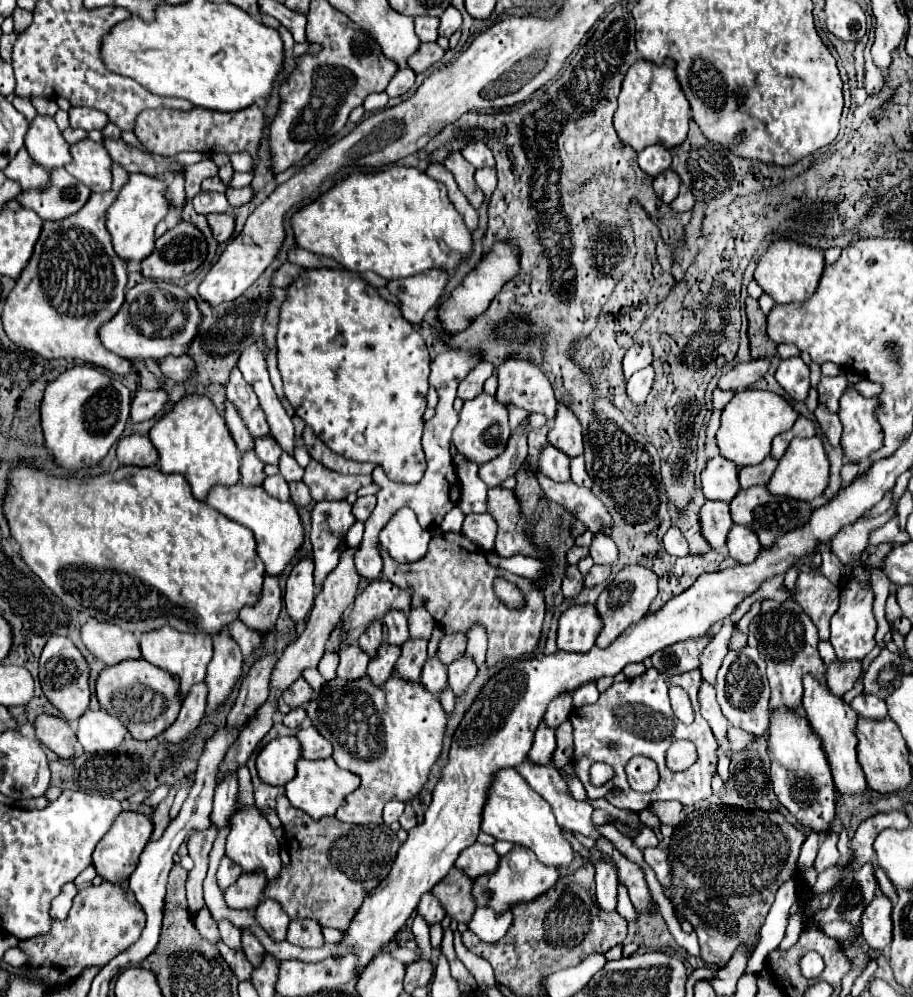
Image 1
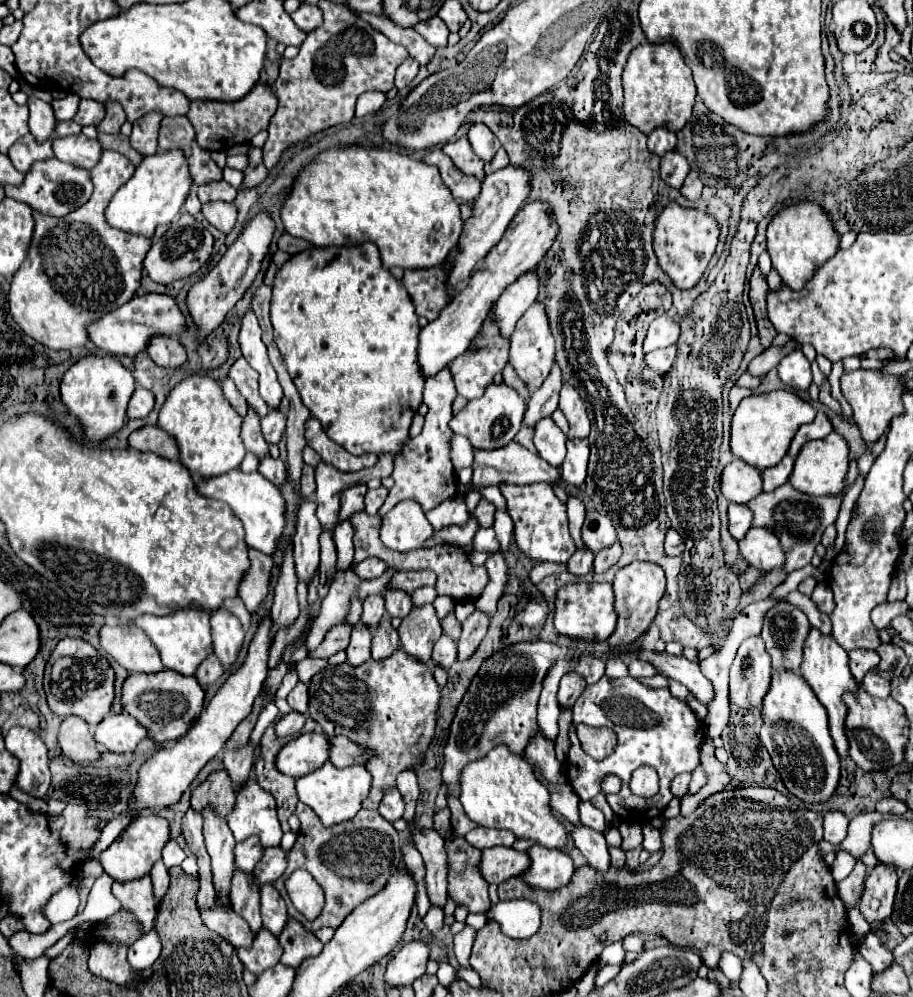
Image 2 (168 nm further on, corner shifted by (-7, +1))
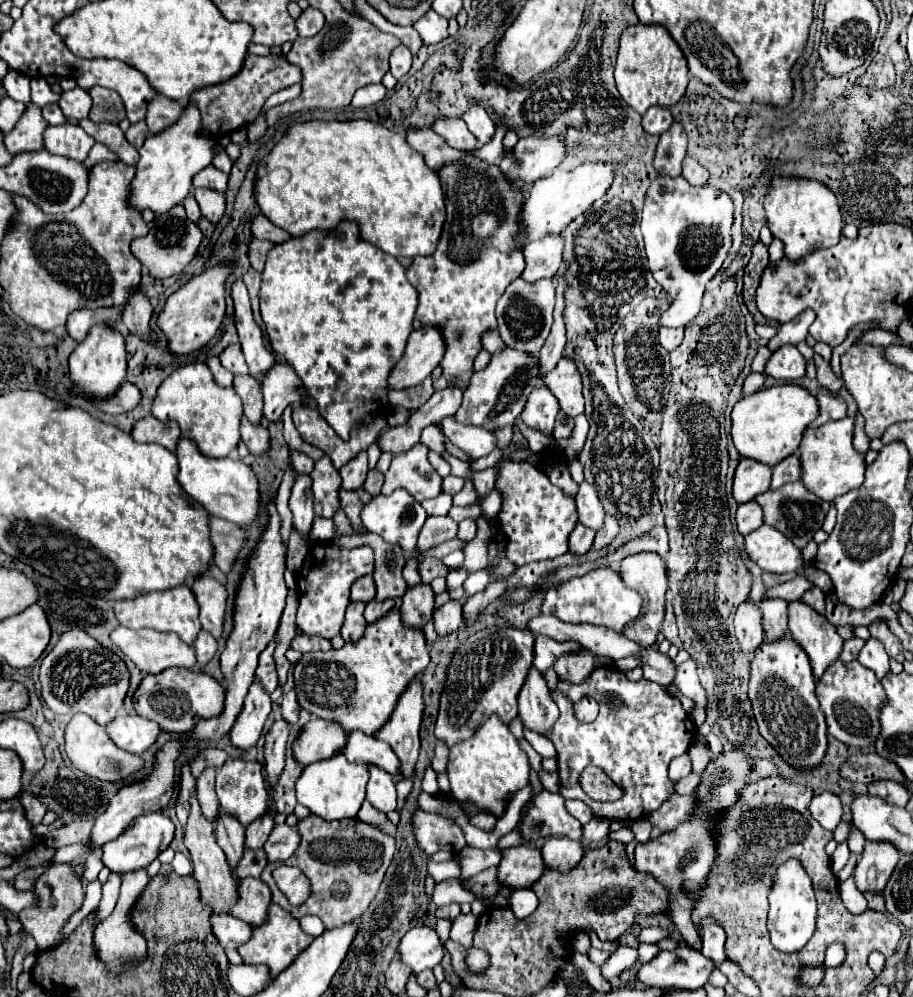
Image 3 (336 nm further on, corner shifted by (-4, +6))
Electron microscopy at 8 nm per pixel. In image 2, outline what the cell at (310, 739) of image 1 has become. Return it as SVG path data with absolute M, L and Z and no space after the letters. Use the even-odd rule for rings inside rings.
M336 735L330 739L330 759L334 767L348 767L348 765L364 765L368 761L370 753L364 751L360 745L352 743L344 735Z

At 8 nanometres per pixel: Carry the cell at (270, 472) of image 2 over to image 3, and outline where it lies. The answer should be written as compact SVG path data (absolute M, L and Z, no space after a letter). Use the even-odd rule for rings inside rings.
M245 416L241 418L241 440L249 446L251 454L263 454L269 450L269 432L267 428L249 422Z

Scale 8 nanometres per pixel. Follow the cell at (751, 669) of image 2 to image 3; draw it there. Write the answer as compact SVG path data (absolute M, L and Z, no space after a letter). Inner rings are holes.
M747 598L741 602L735 614L735 636L741 644L741 650L753 654L757 646L763 642L763 624L761 624L761 610L759 606Z

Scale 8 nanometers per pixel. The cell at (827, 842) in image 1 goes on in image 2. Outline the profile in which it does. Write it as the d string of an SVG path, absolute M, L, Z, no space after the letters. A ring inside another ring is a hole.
M832 811L824 815L824 839L832 845L840 845L846 839L848 819L840 811Z

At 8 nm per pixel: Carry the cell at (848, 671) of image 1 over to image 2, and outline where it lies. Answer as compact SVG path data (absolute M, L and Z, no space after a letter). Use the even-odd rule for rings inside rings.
M866 649L850 651L848 657L850 657L850 673L852 673L852 677L854 677L858 683L862 683L864 675L866 675L872 667L876 667L878 661L880 661L880 657L876 655L876 651L866 651Z

